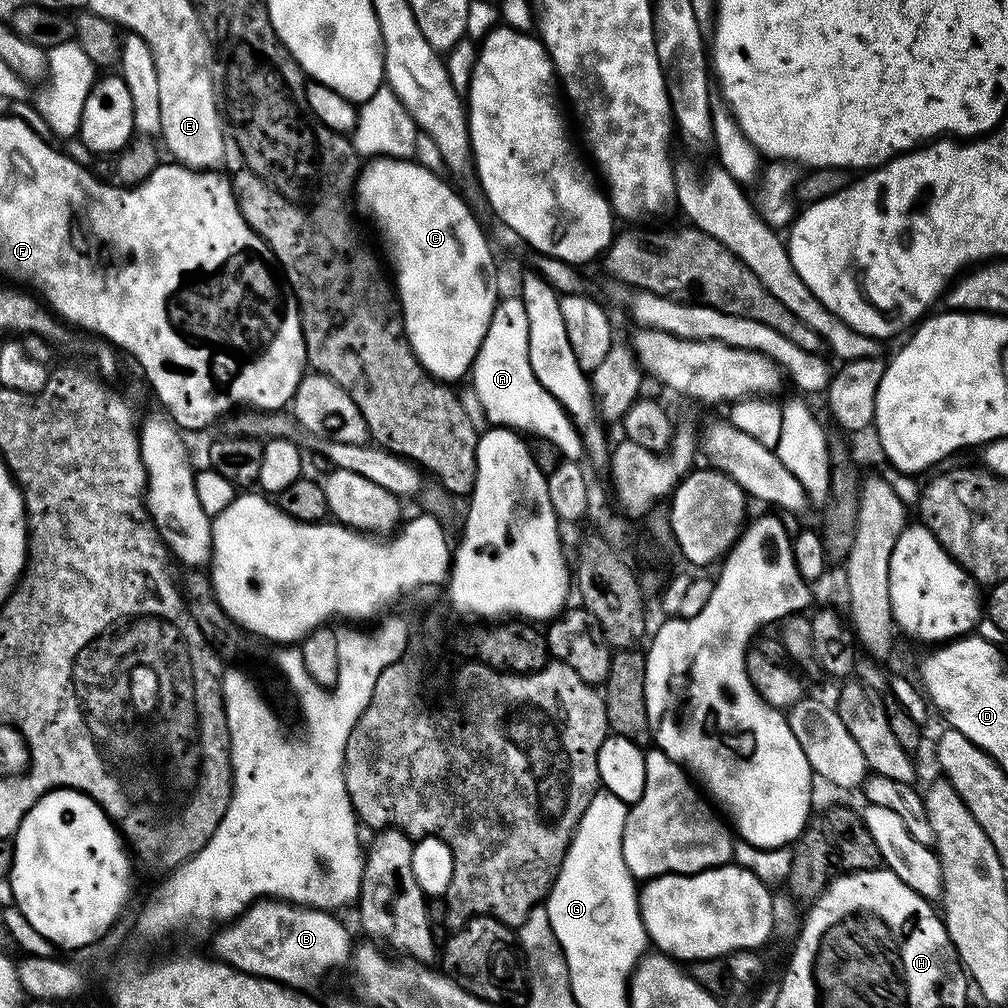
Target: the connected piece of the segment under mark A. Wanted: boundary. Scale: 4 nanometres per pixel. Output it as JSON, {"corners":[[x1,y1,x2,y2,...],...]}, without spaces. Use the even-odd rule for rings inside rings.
{"corners":[[514,298,514,300,501,299,499,303,497,303,494,314,492,315,492,321,490,322,488,329,484,331,484,340,480,344,480,349,478,350,478,354,476,355,476,362,470,369,470,381,471,380,473,386,476,387,476,396,478,399,480,399,480,404,482,407,484,407,485,414,488,415,490,419,492,419,491,423,493,425,503,426,506,428,511,428,513,430,519,430,521,433,524,434,529,434,528,432,532,432,531,435,533,437,541,436,542,438,546,438,550,442,554,442,554,446,558,446,561,457,567,458,569,460,579,461,581,457,585,455,580,433,577,427,572,423,571,416,566,413,563,405,561,405,559,401,552,397,547,392,547,390,545,390,539,384,538,379,531,372,530,358,528,357,528,322,526,310,524,309,524,303,520,298]]}

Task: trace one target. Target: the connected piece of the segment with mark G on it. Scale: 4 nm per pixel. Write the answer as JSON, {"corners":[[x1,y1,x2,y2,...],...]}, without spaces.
{"corners":[[607,790,597,791,582,814,578,827,572,834,572,841,568,843,567,855,561,863,559,872,556,873,554,891,547,897,546,907,559,944,568,943,570,946,570,940,576,938,576,946,582,950,586,946,592,948,592,944,606,944,612,950,612,946,616,946,618,942,620,958,625,964,633,965,649,947,650,941,640,917,637,881,628,873,628,867,622,858,622,834,628,810,629,805,623,804,614,793]]}

